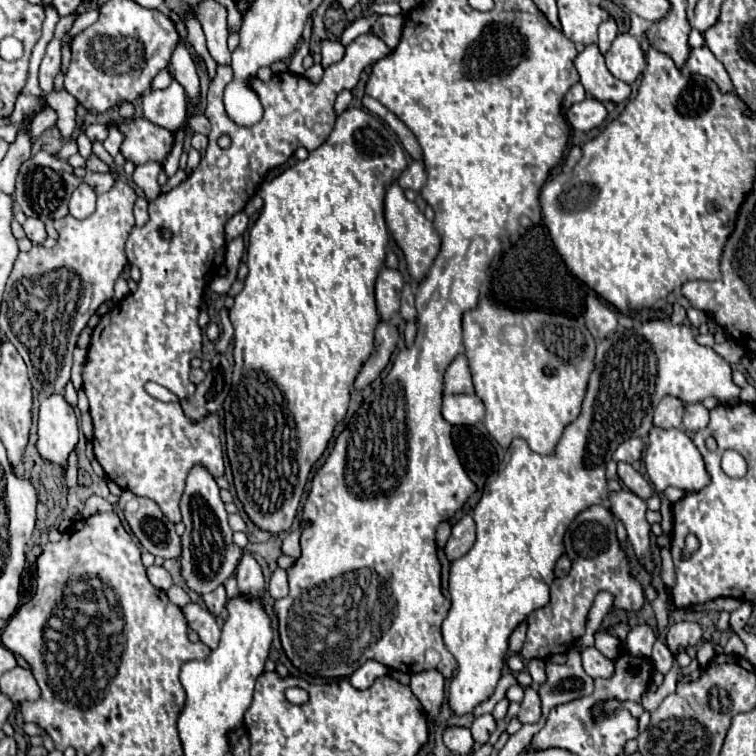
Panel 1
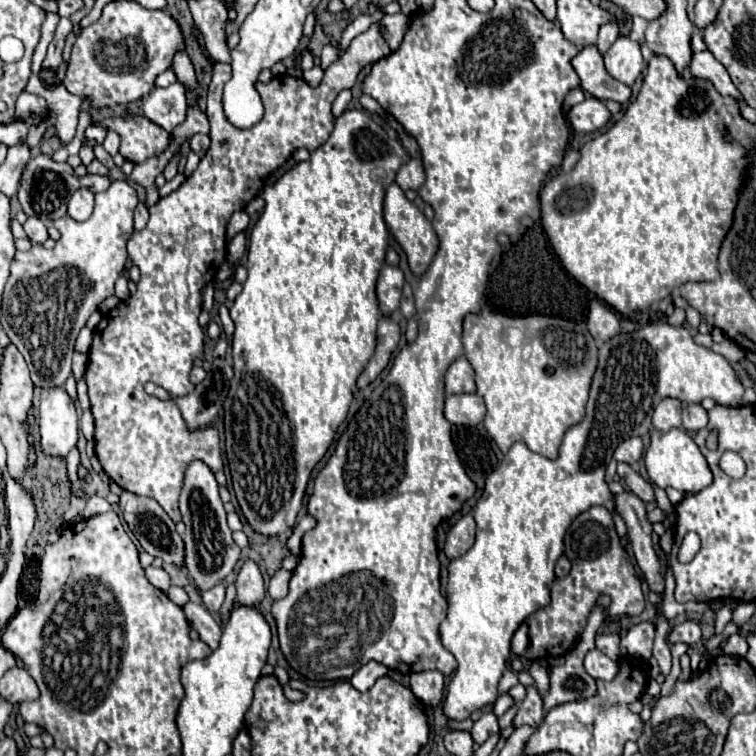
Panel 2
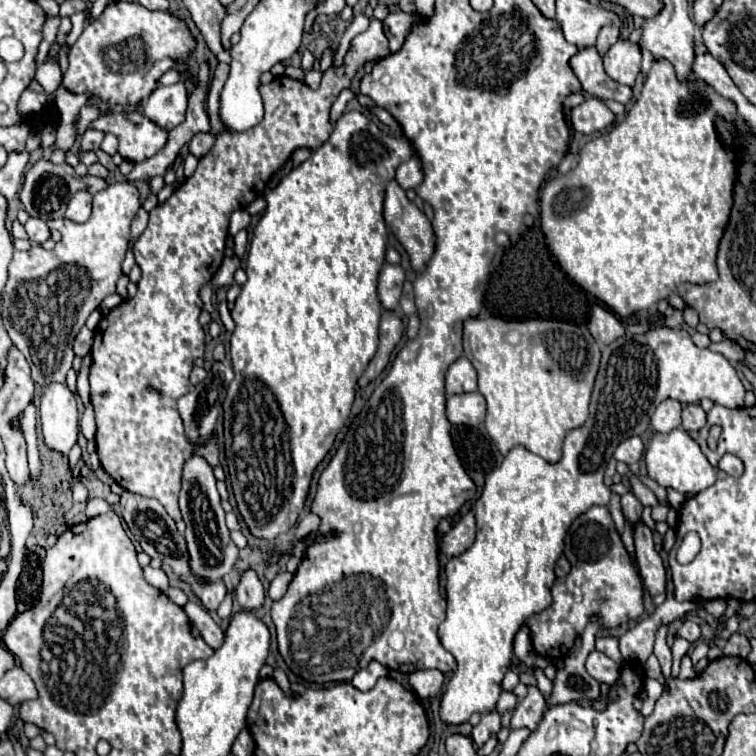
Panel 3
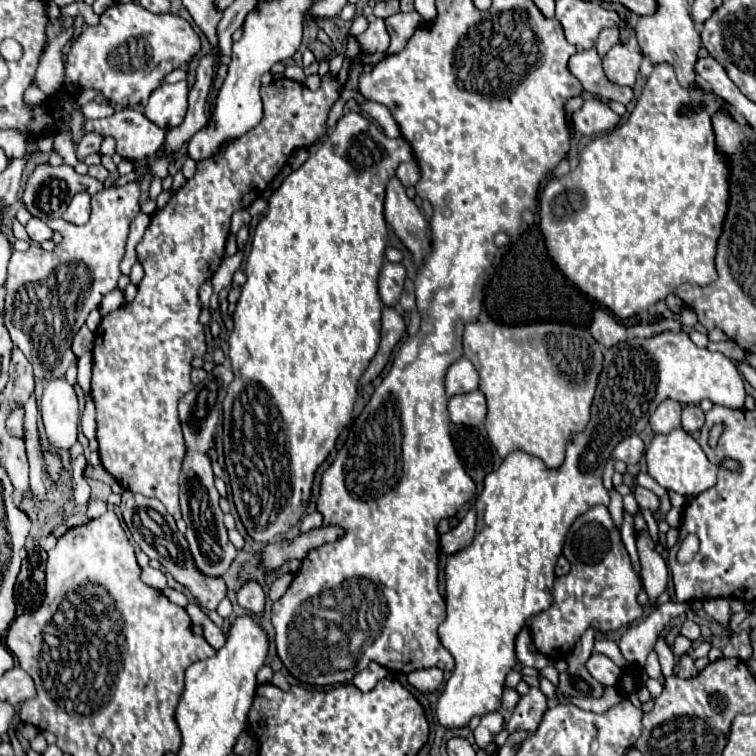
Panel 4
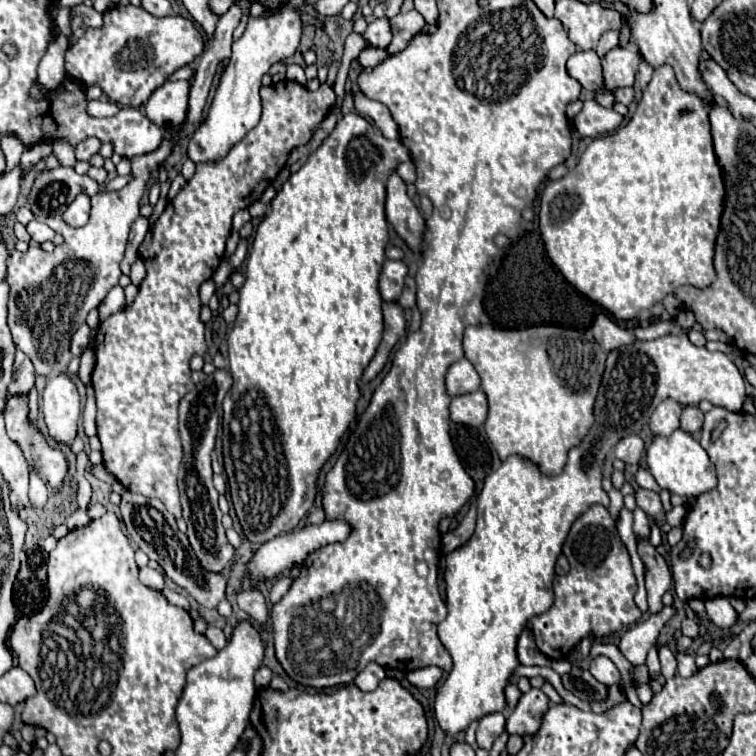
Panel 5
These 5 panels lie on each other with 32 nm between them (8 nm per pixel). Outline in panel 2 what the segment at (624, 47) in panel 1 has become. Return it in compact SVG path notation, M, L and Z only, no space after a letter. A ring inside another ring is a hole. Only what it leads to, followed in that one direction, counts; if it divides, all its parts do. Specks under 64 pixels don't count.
M618 36L612 48L604 54L606 70L620 82L632 86L634 80L644 70L644 58L640 54L640 44L630 36Z

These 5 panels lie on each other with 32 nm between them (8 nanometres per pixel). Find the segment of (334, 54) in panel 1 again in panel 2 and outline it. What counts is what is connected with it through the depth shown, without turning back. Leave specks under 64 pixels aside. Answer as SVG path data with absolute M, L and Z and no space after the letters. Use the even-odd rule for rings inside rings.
M326 44L322 50L322 68L328 68L332 62L336 62L340 58L340 46L338 44Z

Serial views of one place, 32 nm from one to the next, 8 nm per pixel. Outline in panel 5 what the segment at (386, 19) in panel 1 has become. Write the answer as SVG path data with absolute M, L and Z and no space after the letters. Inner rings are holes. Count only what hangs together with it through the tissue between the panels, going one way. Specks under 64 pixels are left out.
M410 10L408 14L396 14L394 18L390 18L390 26L392 26L392 42L388 46L388 54L398 54L400 50L406 48L406 44L410 42L410 38L414 34L418 34L424 28L424 18L418 10Z

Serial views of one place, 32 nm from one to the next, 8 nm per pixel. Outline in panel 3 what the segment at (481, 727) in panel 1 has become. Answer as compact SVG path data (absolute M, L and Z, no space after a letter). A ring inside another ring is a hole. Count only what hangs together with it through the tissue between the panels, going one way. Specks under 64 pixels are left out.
M484 712L480 722L472 728L472 738L478 746L482 746L492 734L500 732L500 714L496 712Z

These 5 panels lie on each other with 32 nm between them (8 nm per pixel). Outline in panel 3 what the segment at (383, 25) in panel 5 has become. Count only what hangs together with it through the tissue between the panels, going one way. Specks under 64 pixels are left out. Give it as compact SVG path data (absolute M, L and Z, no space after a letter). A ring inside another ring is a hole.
M372 20L370 28L364 34L358 34L348 54L344 56L340 66L330 66L324 76L318 90L312 90L300 80L278 76L270 84L260 84L260 96L264 100L264 118L258 126L242 132L232 134L220 120L220 94L222 84L226 82L226 76L230 72L228 64L218 64L214 70L214 78L208 88L206 98L206 112L212 124L212 134L216 136L216 142L212 150L200 158L196 172L162 204L150 210L150 222L146 230L138 236L138 240L132 244L132 254L136 258L136 264L142 268L142 278L138 282L138 294L130 300L124 300L120 306L110 310L94 330L94 344L90 350L92 366L90 366L90 400L96 414L96 452L102 462L102 468L128 492L140 494L140 496L152 496L156 498L166 512L178 522L180 510L178 510L178 492L182 484L182 468L186 460L198 452L206 456L210 466L220 466L218 458L218 440L216 434L208 436L206 444L194 444L186 440L184 424L176 408L176 400L184 396L190 390L190 370L192 370L192 356L204 354L204 330L198 322L198 316L202 312L200 304L200 288L212 280L214 270L220 268L224 260L224 248L226 248L226 236L228 236L228 222L230 214L234 210L246 208L258 194L264 192L264 184L268 178L282 168L282 164L290 158L292 150L296 148L308 148L314 150L322 146L330 132L330 106L340 94L340 90L350 88L352 78L356 70L368 62L376 62L378 58L388 56L388 40L382 30L380 20ZM148 386L154 388L154 392L148 392Z

